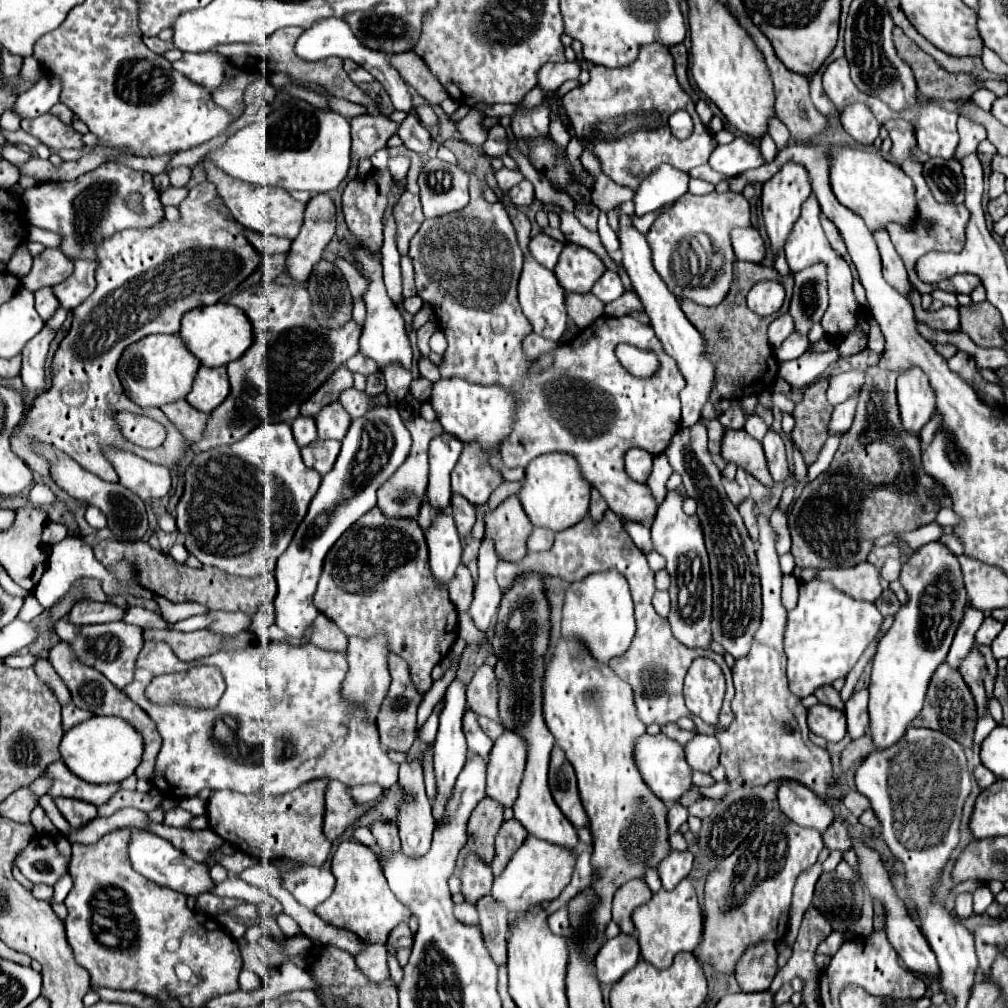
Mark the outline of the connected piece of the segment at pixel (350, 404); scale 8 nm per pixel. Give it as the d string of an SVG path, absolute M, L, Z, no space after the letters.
M350 388L350 390L344 390L340 394L338 402L346 408L346 412L352 418L362 418L368 410L372 410L372 406L388 404L388 396L384 392L384 394L378 394L378 398L368 398L368 396L364 396L364 392L360 392L356 388Z

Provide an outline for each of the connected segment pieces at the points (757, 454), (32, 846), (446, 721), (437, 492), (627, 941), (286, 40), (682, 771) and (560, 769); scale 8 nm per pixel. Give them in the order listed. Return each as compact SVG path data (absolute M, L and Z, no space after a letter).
M724 430L722 458L750 472L764 486L773 486L762 444L758 444L746 430Z
M34 836L30 844L18 854L18 868L32 884L50 884L54 886L70 864L70 858L60 854L56 842L50 842L50 836Z
M452 680L446 696L444 696L444 708L440 712L440 726L438 726L438 736L434 742L434 772L436 772L436 784L438 784L438 796L432 804L432 814L436 820L440 820L444 816L444 806L446 800L452 792L452 786L456 782L456 776L460 774L460 770L466 764L466 740L464 740L464 732L462 732L462 718L466 712L466 684L462 680Z
M450 434L432 440L430 446L430 482L428 482L428 502L434 512L446 512L450 506L450 472L458 462L464 444Z
M618 934L616 938L610 938L602 944L602 948L596 954L596 968L598 968L598 980L606 984L618 982L630 968L636 966L640 960L640 946L634 936Z
M284 28L284 30L276 30L276 34L272 34L272 38L268 38L266 44L248 44L244 46L246 54L252 56L252 58L260 58L260 60L266 60L270 70L272 72L282 72L286 74L290 80L294 82L314 82L318 86L322 86L330 96L336 96L336 98L344 98L344 100L350 100L350 102L356 102L360 106L364 106L368 110L368 116L380 116L380 108L374 104L372 98L368 98L368 94L358 88L350 76L344 72L342 68L342 60L340 58L326 58L326 60L318 60L318 62L306 62L302 58L296 56L294 52L294 44L296 44L296 38L300 36L300 28Z
M662 732L656 736L642 734L636 740L632 756L634 756L636 768L640 770L640 776L644 778L644 784L652 792L656 792L656 798L660 798L662 802L666 802L666 804L676 802L692 786L692 768L688 766L686 758L684 758L684 748L680 744L676 744L674 740L666 738Z
M554 746L552 758L550 758L550 790L552 790L554 802L564 812L564 816L574 824L574 828L584 828L590 824L578 794L574 768L558 746Z

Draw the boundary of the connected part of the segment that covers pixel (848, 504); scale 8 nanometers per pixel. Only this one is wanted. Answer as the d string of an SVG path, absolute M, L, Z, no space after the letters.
M870 366L866 384L860 392L856 416L846 434L840 438L840 448L826 472L814 482L806 484L800 498L788 512L788 528L792 536L792 554L796 566L802 568L832 568L832 566L856 566L866 560L872 550L872 540L886 532L912 532L924 524L934 522L938 506L928 498L926 490L934 486L934 478L928 476L920 462L920 440L918 436L906 434L900 428L898 404L896 404L896 374L882 372L878 366Z

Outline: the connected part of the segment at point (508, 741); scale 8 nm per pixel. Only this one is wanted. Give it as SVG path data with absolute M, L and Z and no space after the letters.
M506 730L496 742L494 748L490 752L488 758L488 786L486 786L486 794L494 800L498 800L502 806L512 806L516 802L516 794L520 788L520 780L524 774L524 762L528 760L528 742L524 742L524 738L520 738L520 734Z

